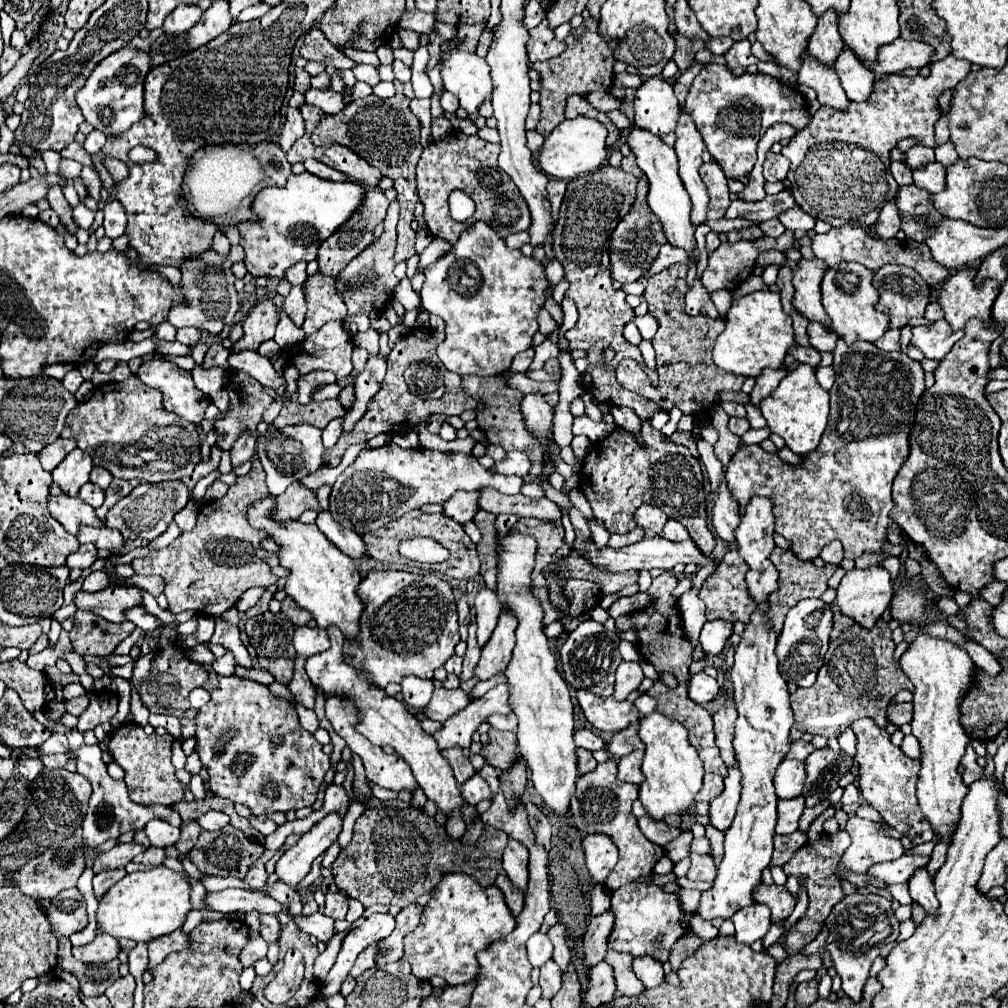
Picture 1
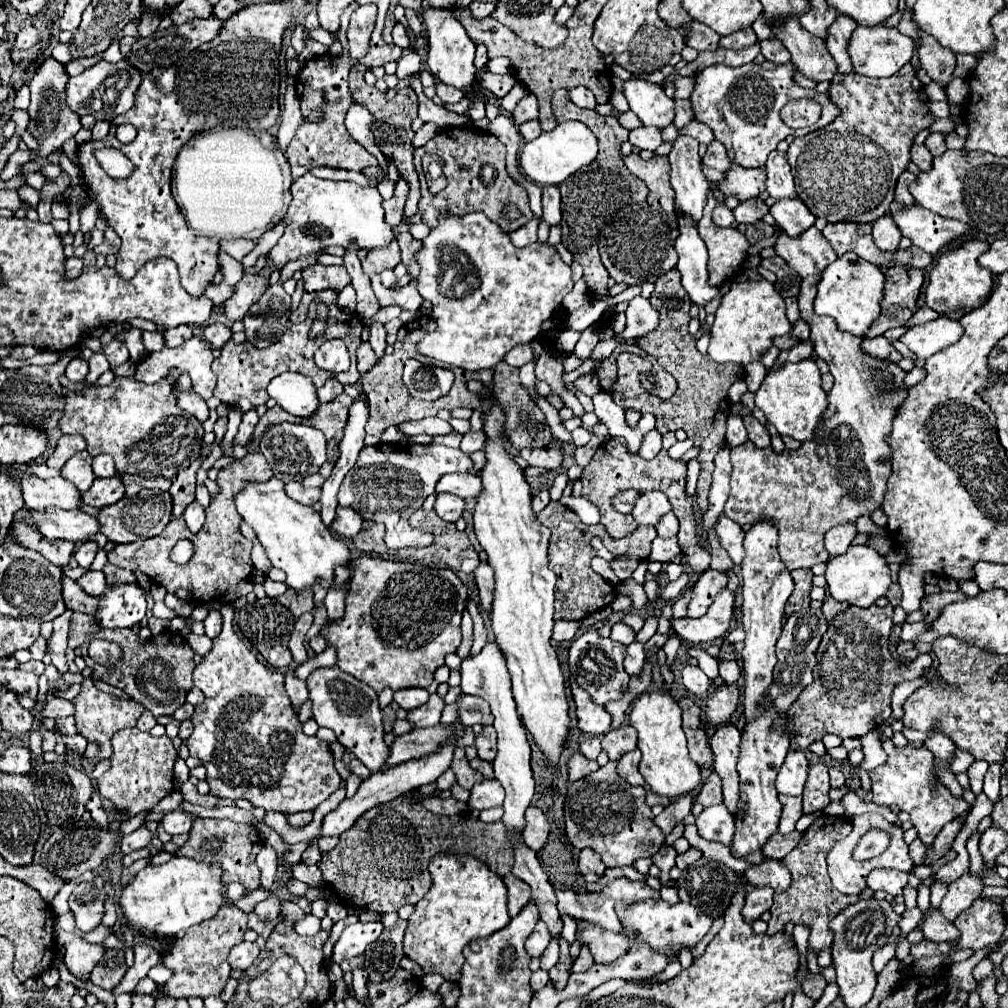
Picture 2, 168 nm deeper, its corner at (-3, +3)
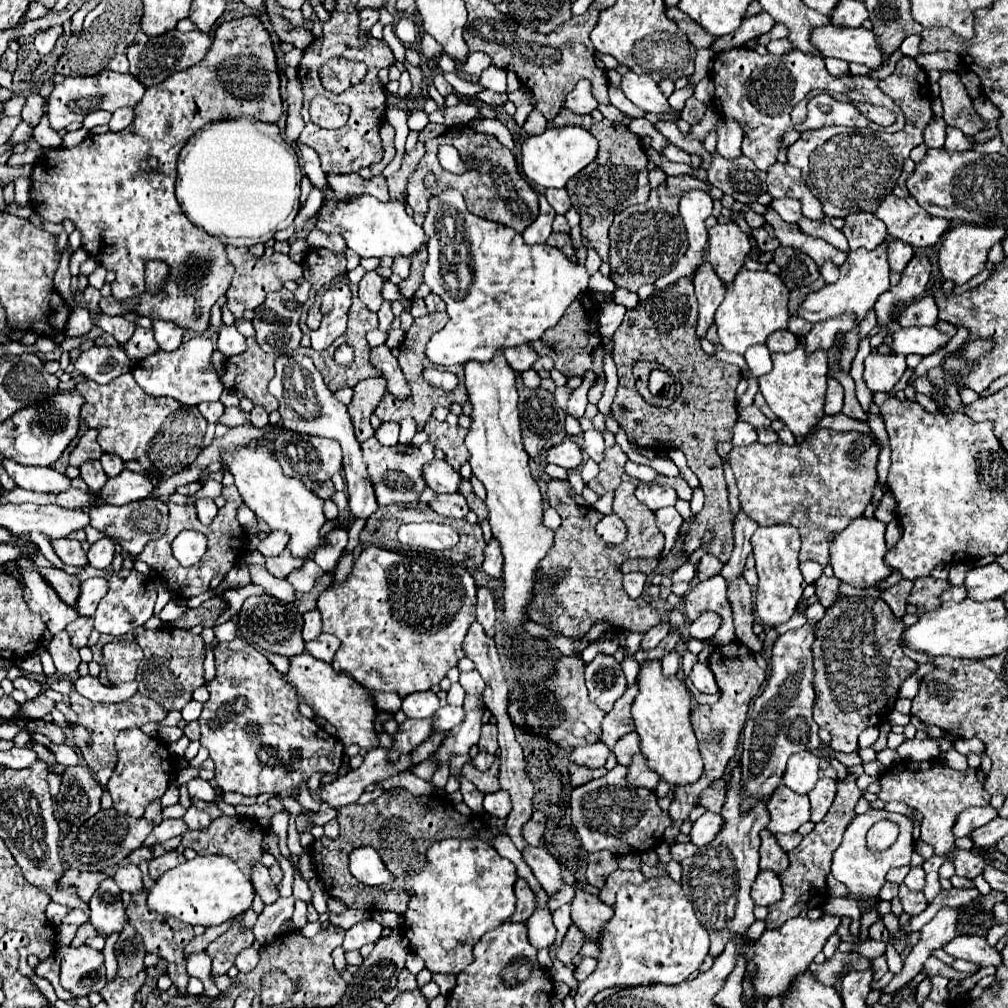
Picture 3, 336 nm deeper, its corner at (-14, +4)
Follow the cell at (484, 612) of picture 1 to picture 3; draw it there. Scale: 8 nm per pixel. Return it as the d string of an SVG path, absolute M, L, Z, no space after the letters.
M493 540L491 544L485 546L485 562L483 562L483 572L489 574L491 578L499 580L501 578L501 564L503 564L503 556L499 550L499 544Z

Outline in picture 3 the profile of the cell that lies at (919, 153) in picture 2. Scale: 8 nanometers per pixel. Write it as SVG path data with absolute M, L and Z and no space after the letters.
M933 118L931 120L931 124L927 126L927 130L923 134L925 144L927 144L929 150L931 148L943 148L943 144L945 144L945 128L947 128L947 124L943 122L943 118Z

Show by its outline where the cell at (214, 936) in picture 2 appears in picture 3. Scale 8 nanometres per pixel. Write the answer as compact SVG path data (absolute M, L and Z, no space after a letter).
M235 916L231 928L207 946L205 954L213 960L211 976L227 974L229 968L235 964L235 956L253 944L255 936L251 930L241 928L241 920L241 916Z

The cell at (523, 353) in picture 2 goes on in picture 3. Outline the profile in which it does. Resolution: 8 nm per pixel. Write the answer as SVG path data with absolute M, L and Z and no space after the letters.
M529 344L515 346L515 348L507 348L503 354L505 354L509 366L513 370L517 370L517 372L525 372L525 370L533 368L533 364L537 360L537 354L535 354L533 346L529 346Z

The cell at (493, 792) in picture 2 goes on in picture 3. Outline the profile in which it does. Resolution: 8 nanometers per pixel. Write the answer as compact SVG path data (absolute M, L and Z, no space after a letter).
M497 790L493 794L485 794L485 810L493 816L505 818L511 812L511 802L509 794L505 790Z

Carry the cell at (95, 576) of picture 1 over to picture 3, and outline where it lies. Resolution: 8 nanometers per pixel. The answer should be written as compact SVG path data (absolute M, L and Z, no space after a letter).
M89 578L89 580L81 582L77 612L81 616L93 616L103 594L107 594L107 580L105 578Z

